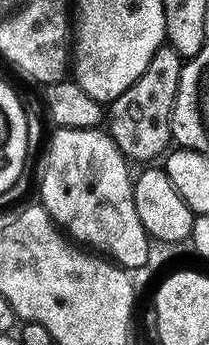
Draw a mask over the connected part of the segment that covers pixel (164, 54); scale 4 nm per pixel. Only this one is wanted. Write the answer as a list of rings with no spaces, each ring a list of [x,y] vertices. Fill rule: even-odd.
[[[167,45],[158,48],[154,57],[150,57],[150,65],[146,65],[146,73],[142,73],[142,77],[138,77],[138,81],[134,81],[126,93],[107,104],[106,130],[125,159],[137,159],[140,165],[144,165],[159,160],[169,150],[173,142],[172,110],[184,64],[185,60],[174,48]]]

